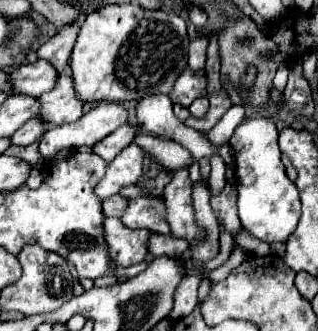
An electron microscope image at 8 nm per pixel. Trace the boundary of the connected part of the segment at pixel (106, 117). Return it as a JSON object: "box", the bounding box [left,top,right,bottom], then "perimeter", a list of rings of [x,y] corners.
{"box":[39,101,127,159],"perimeter":[[[101,101],[79,121],[59,127],[49,127],[41,137],[39,153],[47,159],[61,149],[73,149],[81,145],[93,147],[95,143],[99,143],[101,139],[105,139],[125,123],[127,123],[127,111],[123,105]]]}

